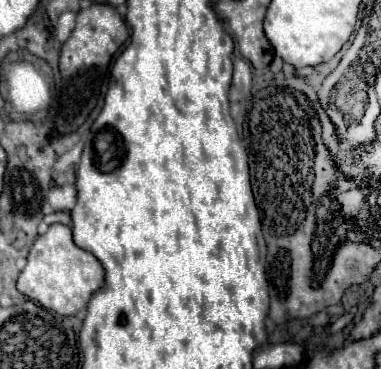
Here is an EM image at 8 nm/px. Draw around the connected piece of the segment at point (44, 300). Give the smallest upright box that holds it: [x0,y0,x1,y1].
[16,224,104,316]

